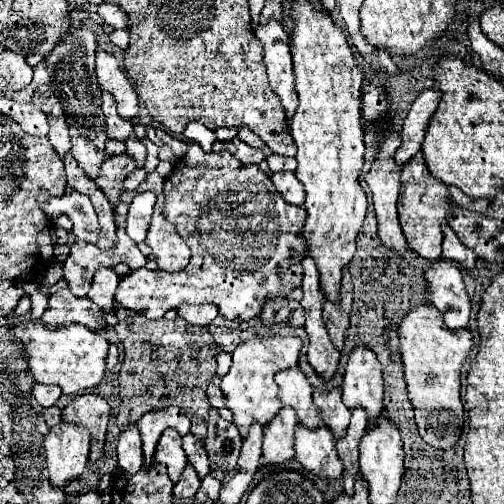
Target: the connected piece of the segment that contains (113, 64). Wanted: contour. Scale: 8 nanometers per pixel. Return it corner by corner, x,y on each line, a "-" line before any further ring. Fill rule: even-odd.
99,51
95,73
97,73
99,87
107,89
115,97
119,105
117,113
125,119
133,119
139,111
139,97
131,81
125,77
125,71
119,67
119,61
115,59
115,55

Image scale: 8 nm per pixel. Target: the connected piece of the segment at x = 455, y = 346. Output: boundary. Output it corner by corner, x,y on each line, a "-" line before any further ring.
423,305
411,309
399,325
399,349
419,435
431,447
453,449
463,433
463,403
459,397
461,367
471,355
473,335
467,329
447,329
441,313
433,305

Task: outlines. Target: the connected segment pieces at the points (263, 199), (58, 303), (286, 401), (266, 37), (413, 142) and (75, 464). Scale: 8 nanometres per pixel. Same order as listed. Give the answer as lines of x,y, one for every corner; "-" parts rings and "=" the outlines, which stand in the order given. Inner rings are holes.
189,143
189,151
179,159
169,177
165,177
165,219
175,227
177,235
189,245
191,261
179,273
149,270
145,267
130,271
119,279
115,301
125,307
143,313
147,319
161,319
169,309
177,309
181,303
215,303
219,313
227,319
247,321
261,313
263,301
269,297
287,297
291,289
301,285
301,277
295,275
289,265
295,253
307,251
303,237
303,225
307,211
303,205
287,203
279,191
275,191
271,177
257,165
239,163
229,151
203,153
199,145
=
63,289
51,295
43,323
47,329
61,329
69,323
81,323
91,331
99,331
103,325
107,325
107,311
95,305
91,299
75,297
71,291
=
299,365
283,369
275,375
279,385
279,399
283,405
291,405
297,411
297,419
307,427
317,427
321,423
321,413
313,403
313,387
309,385
305,373
=
271,17
269,23
255,27
255,37
263,45
263,63
267,67
269,83
281,97
287,119
291,119
297,109
297,91
291,53
287,49
287,33
283,25
=
429,87
425,91
419,93
419,97
413,101
405,121
403,121
403,137
401,137
401,147
395,153
395,159
403,165
407,163
419,149
421,143
425,139
429,121
433,117
433,113
437,111
439,99
443,97
443,93
435,87
=
61,423
59,427
49,429
43,447
53,487
63,489
85,471
89,461
89,441
89,433
79,425

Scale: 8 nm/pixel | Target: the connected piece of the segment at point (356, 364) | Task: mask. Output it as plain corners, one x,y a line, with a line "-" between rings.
367,345
351,349
341,389
343,403
349,409
363,407
369,421
375,421
383,409
383,367

